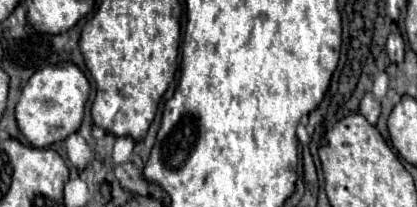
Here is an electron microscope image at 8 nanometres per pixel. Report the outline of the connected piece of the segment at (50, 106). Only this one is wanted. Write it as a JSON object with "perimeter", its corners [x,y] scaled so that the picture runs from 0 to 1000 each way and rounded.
{"perimeter":[[[115,314],[86,343],[53,430],[48,488],[38,507],[38,585],[53,652],[82,710],[115,710],[182,643],[201,565],[201,507],[211,488],[211,449],[216,449],[216,401],[182,314],[158,314],[158,324]]]}

